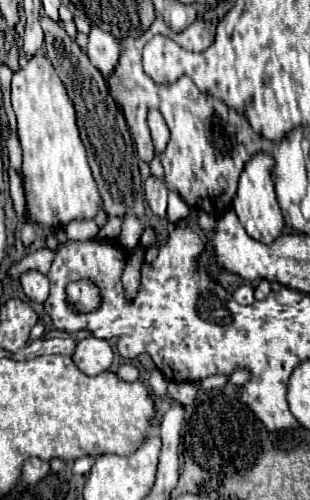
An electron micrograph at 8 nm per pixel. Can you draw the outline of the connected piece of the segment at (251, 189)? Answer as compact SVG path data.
M258 153L254 155L242 175L240 175L240 181L238 181L238 193L234 197L234 211L242 223L242 227L246 229L246 233L260 241L260 243L272 243L276 237L282 235L282 229L284 229L284 217L282 217L282 209L278 205L278 197L276 197L276 191L274 191L274 181L272 181L272 155L268 153Z

